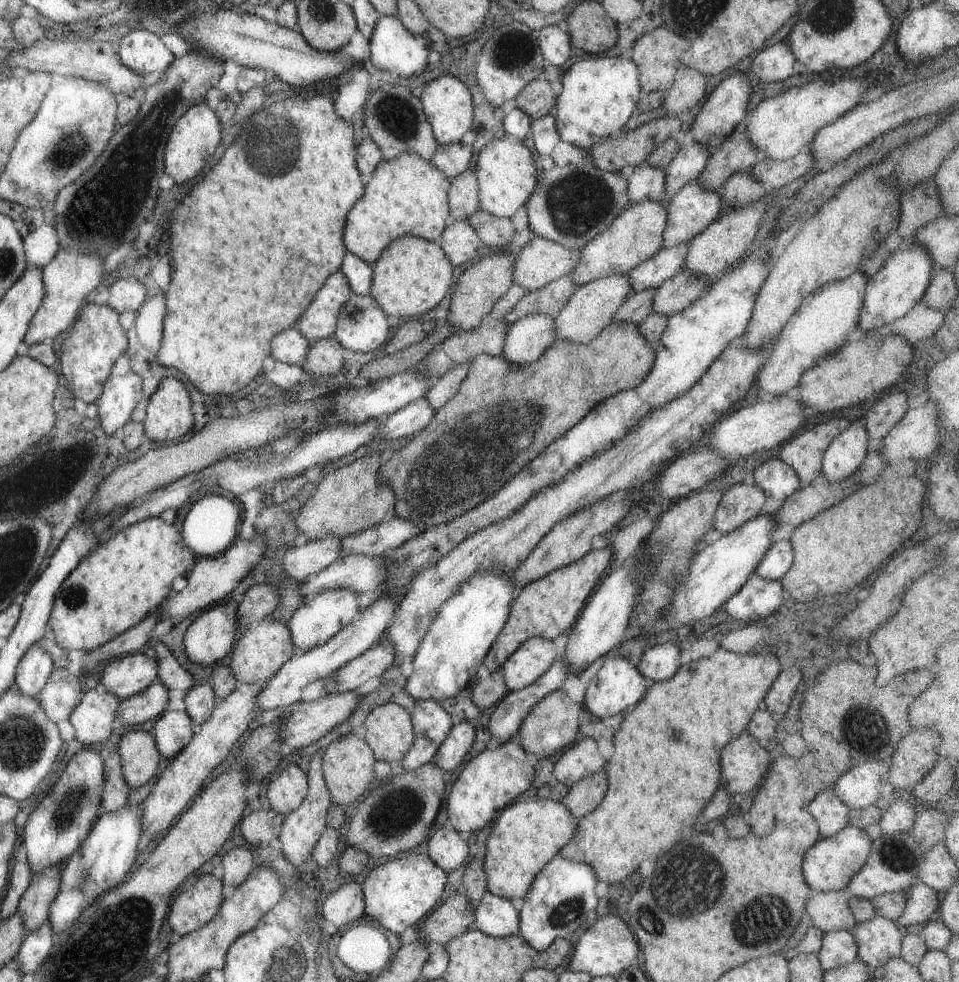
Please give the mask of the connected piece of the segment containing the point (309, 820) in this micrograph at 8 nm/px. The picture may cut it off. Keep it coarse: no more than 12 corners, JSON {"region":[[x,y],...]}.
{"region":[[315,752],[303,802],[283,818],[283,856],[299,866],[326,826],[332,804]]}

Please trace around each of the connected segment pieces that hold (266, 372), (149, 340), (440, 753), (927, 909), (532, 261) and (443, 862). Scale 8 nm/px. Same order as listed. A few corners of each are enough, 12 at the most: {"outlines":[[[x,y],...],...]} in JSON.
{"outlines":[[[261,360],[261,376],[284,392],[311,382],[299,365]],[[163,294],[146,298],[134,329],[151,354],[161,342]],[[455,724],[431,762],[442,773],[455,770],[469,752],[473,726]],[[915,882],[906,891],[898,927],[927,923],[935,891]],[[536,236],[515,257],[525,292],[568,274],[580,250]],[[439,827],[427,838],[427,856],[451,873],[465,865],[467,844]]]}

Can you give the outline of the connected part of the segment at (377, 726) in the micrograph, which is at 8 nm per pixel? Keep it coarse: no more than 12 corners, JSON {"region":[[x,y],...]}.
{"region":[[377,706],[363,720],[374,783],[391,777],[415,738],[410,714]]}

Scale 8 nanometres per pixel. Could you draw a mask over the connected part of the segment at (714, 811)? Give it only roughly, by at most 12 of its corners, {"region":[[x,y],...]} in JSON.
{"region":[[744,731],[721,750],[723,788],[701,816],[724,819],[733,799],[761,784],[765,745]]}

